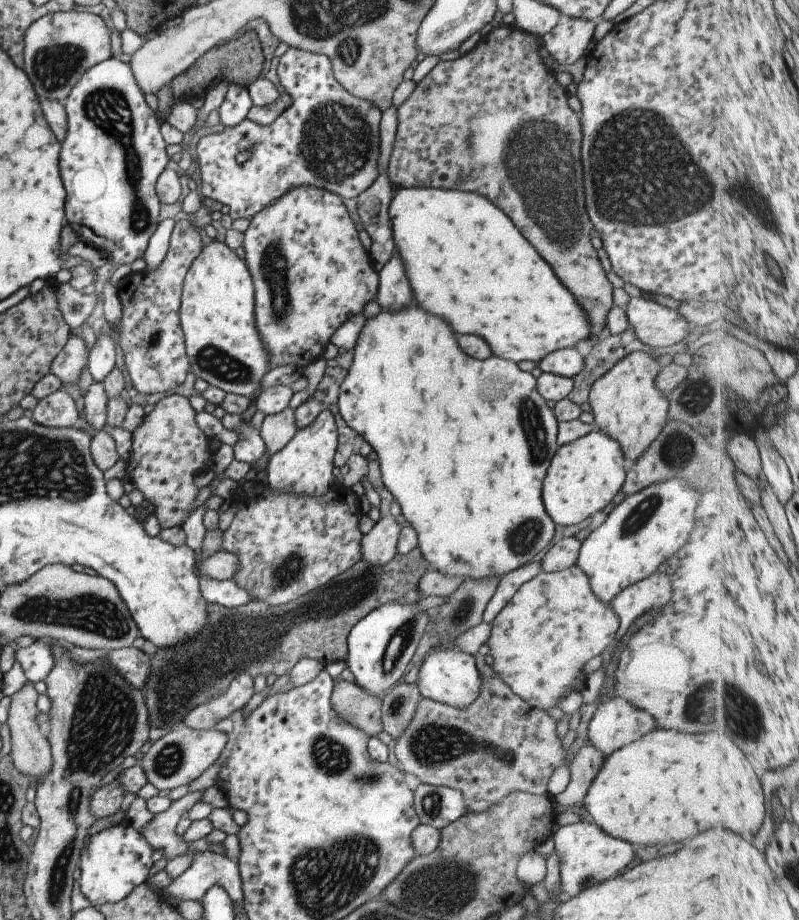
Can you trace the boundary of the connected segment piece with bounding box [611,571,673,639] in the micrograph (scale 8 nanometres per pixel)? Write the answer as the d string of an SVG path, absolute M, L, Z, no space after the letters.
M656 571L645 579L625 588L611 602L611 608L619 618L618 638L622 638L634 620L652 608L660 610L671 600L673 588L669 574Z

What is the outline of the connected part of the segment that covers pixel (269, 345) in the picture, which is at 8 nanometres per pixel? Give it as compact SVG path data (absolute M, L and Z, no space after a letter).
M303 185L289 191L272 204L263 208L258 214L255 214L250 220L248 229L244 231L244 240L241 244L245 250L246 266L250 271L254 286L255 286L255 325L260 334L260 340L263 342L263 347L267 348L269 354L268 371L276 368L276 366L284 366L290 364L298 370L303 370L309 364L312 364L320 358L325 350L326 345L330 342L330 337L346 320L350 320L356 314L362 314L364 306L377 298L377 290L379 289L379 276L370 262L371 256L369 251L364 249L360 239L358 238L358 230L350 218L348 208L344 205L344 200L341 196L334 193L312 187L311 185Z

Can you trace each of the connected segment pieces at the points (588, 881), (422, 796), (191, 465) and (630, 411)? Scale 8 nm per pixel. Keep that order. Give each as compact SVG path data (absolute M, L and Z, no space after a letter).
M579 821L561 826L554 835L555 851L560 860L560 878L563 892L568 897L575 897L585 888L606 882L608 878L620 874L628 862L634 858L632 843L606 834L595 823Z
M420 783L414 792L413 807L421 824L443 829L466 814L463 794L450 787Z
M171 395L163 398L154 405L154 409L143 418L140 426L132 432L131 454L128 456L128 478L145 498L154 506L154 516L158 519L163 529L179 526L182 528L195 508L195 501L199 493L199 487L194 483L194 478L203 472L213 468L214 452L208 447L207 436L200 430L195 419L196 412L190 406L188 398Z
M636 351L617 362L591 386L589 403L594 415L592 426L618 442L628 465L643 456L667 424L669 397L655 385L660 369L656 358Z

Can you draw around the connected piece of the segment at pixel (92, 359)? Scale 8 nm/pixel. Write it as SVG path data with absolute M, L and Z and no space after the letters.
M100 333L96 335L94 345L89 350L89 368L92 380L102 381L116 365L116 344L111 335Z

